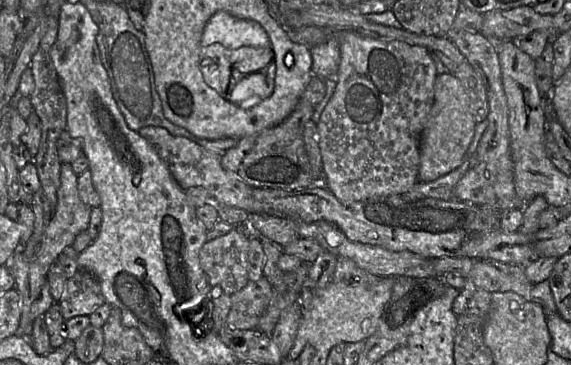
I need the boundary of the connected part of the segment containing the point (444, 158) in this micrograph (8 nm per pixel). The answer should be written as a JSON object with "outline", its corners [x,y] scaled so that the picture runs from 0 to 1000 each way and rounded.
{"outline":[[[790,200],[767,203],[760,282],[736,384],[732,493],[751,499],[799,463],[811,441],[832,362],[823,268],[807,222]]]}

